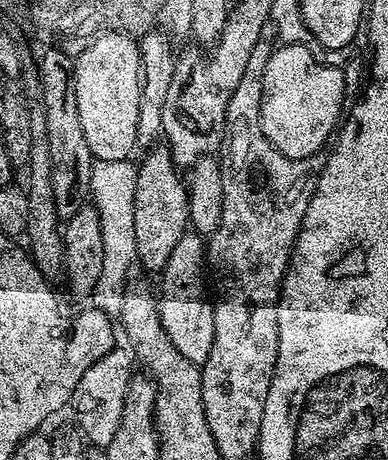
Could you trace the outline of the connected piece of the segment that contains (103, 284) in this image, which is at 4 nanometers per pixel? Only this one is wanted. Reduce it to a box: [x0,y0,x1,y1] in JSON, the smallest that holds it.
[90,161,137,314]

